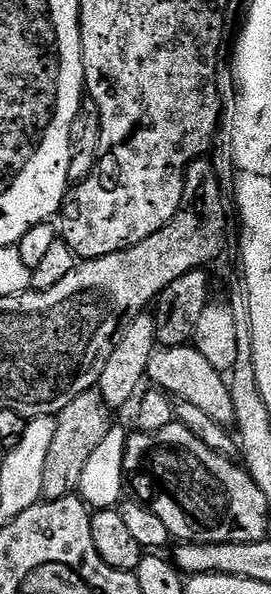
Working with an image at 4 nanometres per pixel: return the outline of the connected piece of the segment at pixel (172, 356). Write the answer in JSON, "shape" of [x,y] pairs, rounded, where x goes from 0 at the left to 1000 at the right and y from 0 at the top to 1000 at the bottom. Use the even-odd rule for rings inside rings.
{"shape":[[[708,581],[568,589],[550,604],[542,638],[568,653],[605,658],[642,673],[705,675],[705,682],[723,682],[745,695],[764,695],[793,709],[845,715],[871,707],[856,655],[834,633],[801,625],[793,614],[768,611],[764,601],[749,601],[749,594],[734,594]]]}

